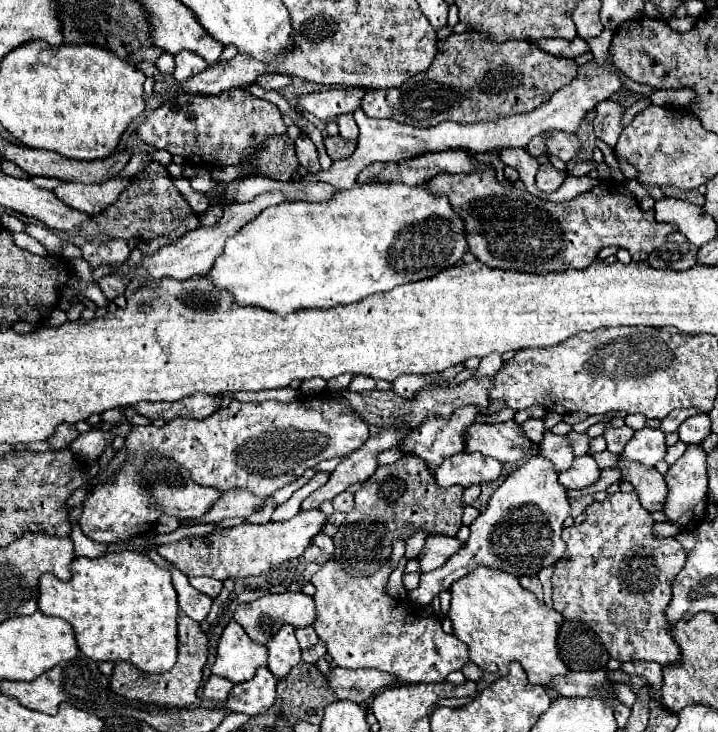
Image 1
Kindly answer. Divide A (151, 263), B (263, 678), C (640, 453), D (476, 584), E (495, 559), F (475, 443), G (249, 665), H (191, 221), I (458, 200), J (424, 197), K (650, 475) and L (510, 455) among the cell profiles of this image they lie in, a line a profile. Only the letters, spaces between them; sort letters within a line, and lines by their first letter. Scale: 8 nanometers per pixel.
A
B
C
D
E
F L
G
H
I
J
K

